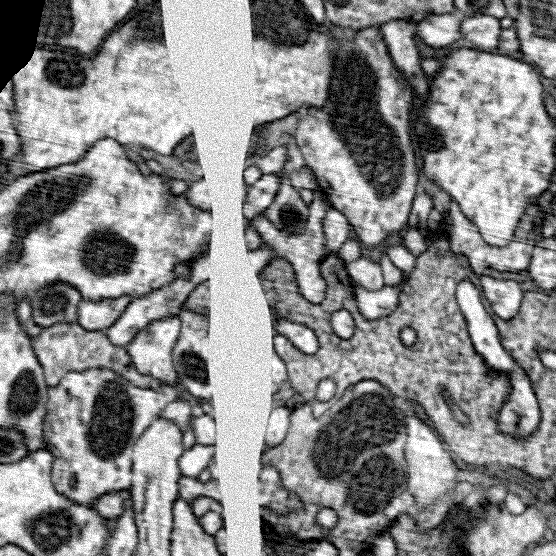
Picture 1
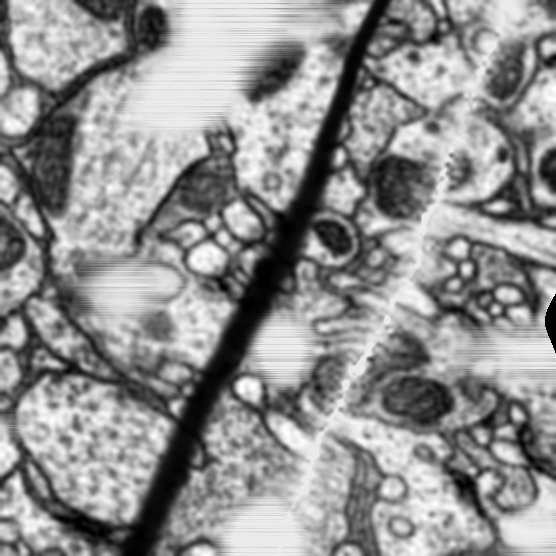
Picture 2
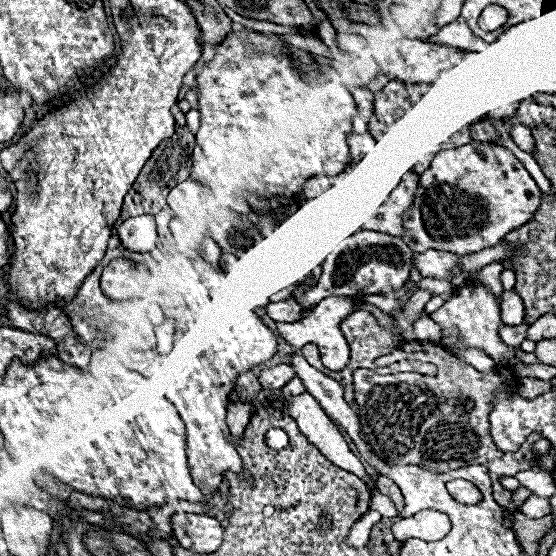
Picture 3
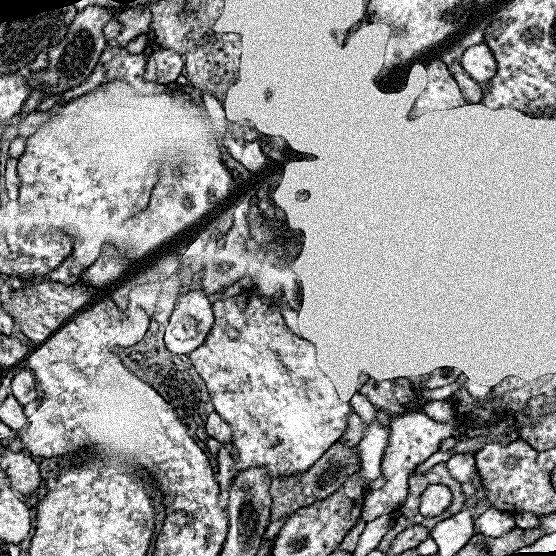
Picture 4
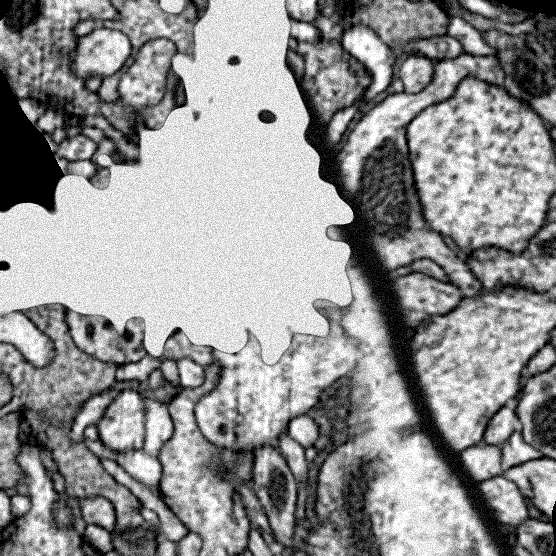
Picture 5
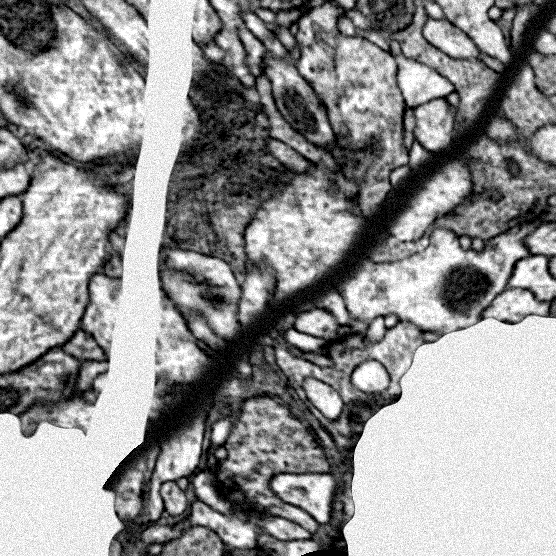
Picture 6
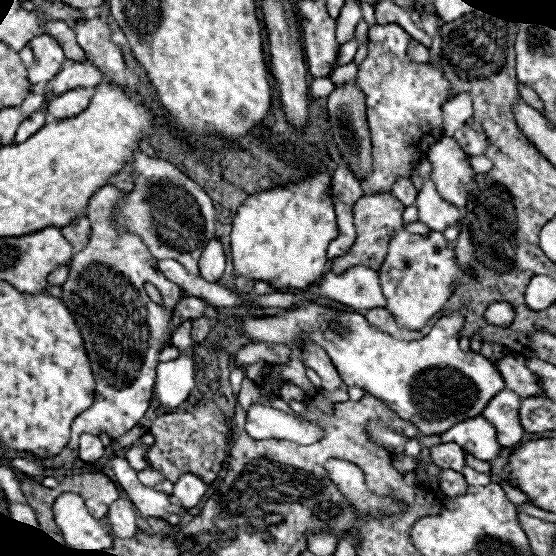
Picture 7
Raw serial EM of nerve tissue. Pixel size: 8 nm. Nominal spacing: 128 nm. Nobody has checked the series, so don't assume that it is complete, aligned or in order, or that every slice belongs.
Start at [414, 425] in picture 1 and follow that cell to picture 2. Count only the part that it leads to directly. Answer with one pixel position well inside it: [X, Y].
[444, 514]

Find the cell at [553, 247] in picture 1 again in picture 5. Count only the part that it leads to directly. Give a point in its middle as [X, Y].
[416, 71]

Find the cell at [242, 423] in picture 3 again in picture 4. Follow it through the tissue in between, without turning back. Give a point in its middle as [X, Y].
[217, 113]

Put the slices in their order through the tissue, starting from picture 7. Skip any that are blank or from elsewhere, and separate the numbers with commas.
7, 6, 5, 4, 3, 2, 1

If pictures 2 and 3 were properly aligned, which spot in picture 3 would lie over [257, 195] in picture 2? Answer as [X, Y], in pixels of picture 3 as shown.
[210, 168]

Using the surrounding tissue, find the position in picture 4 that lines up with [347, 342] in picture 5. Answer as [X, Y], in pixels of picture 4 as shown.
[196, 333]

